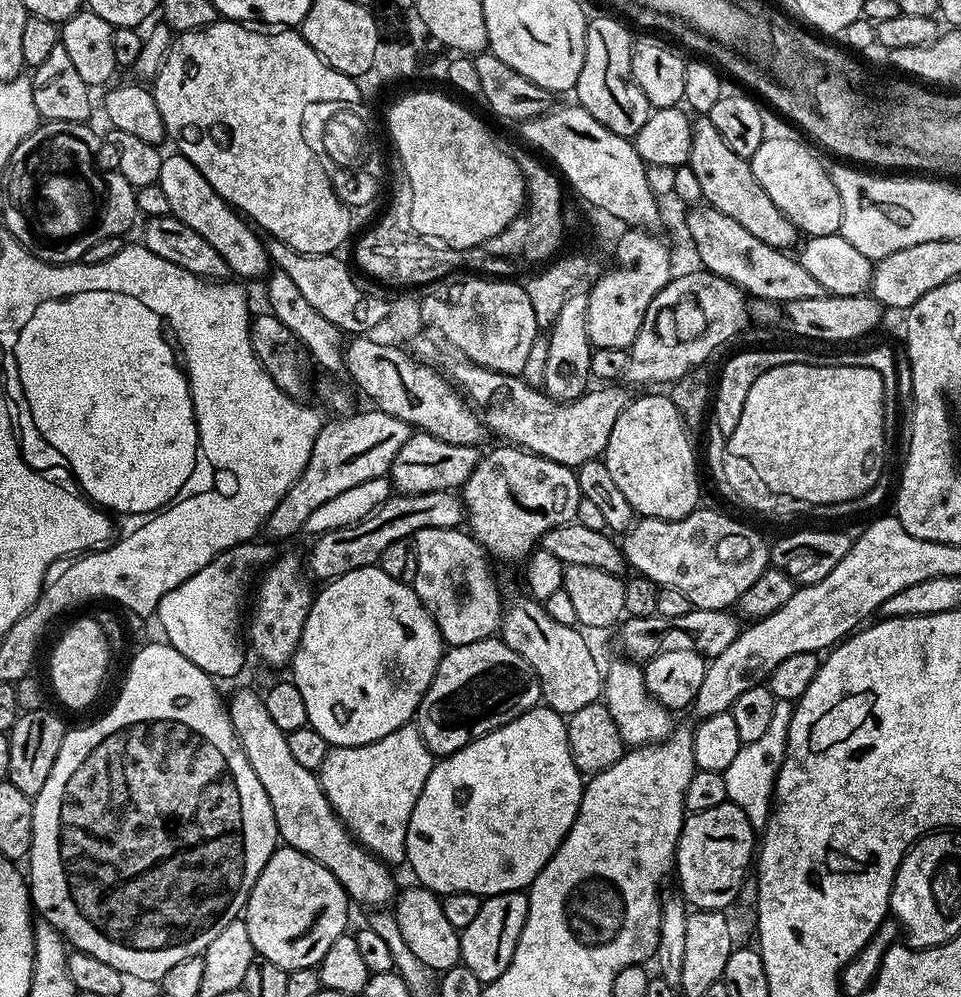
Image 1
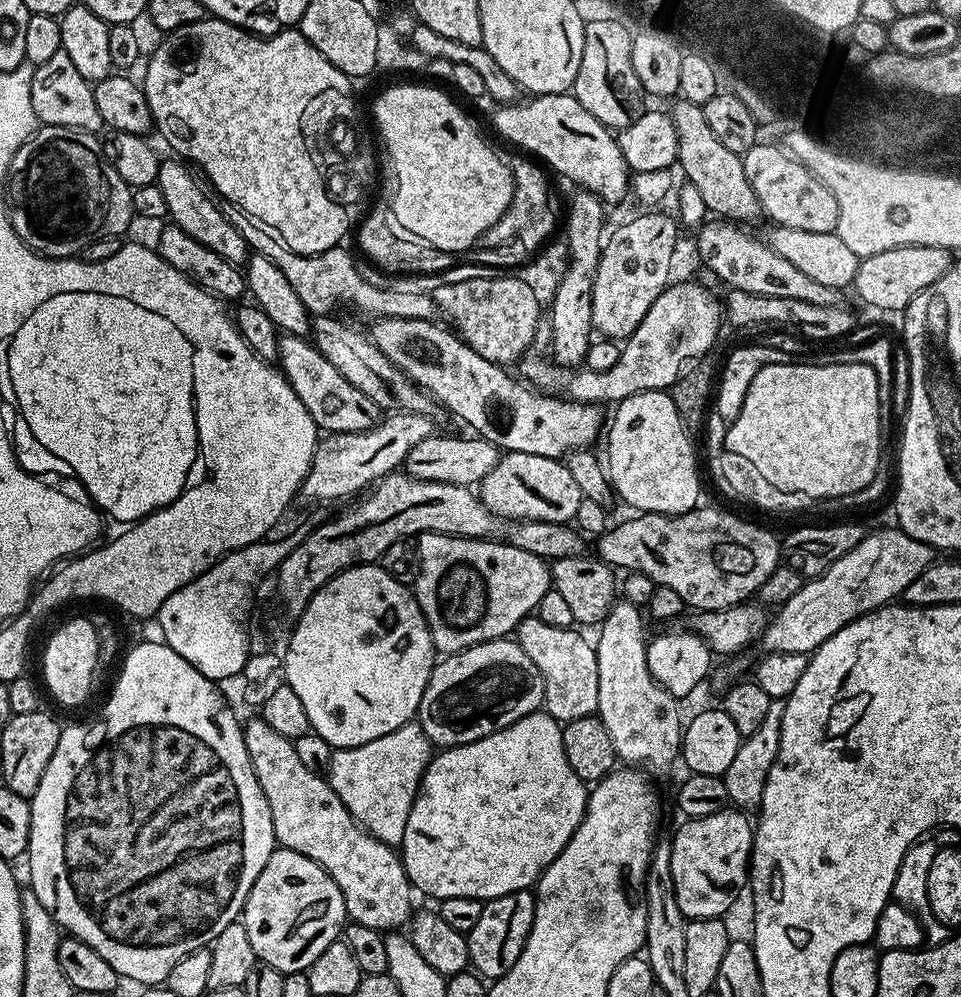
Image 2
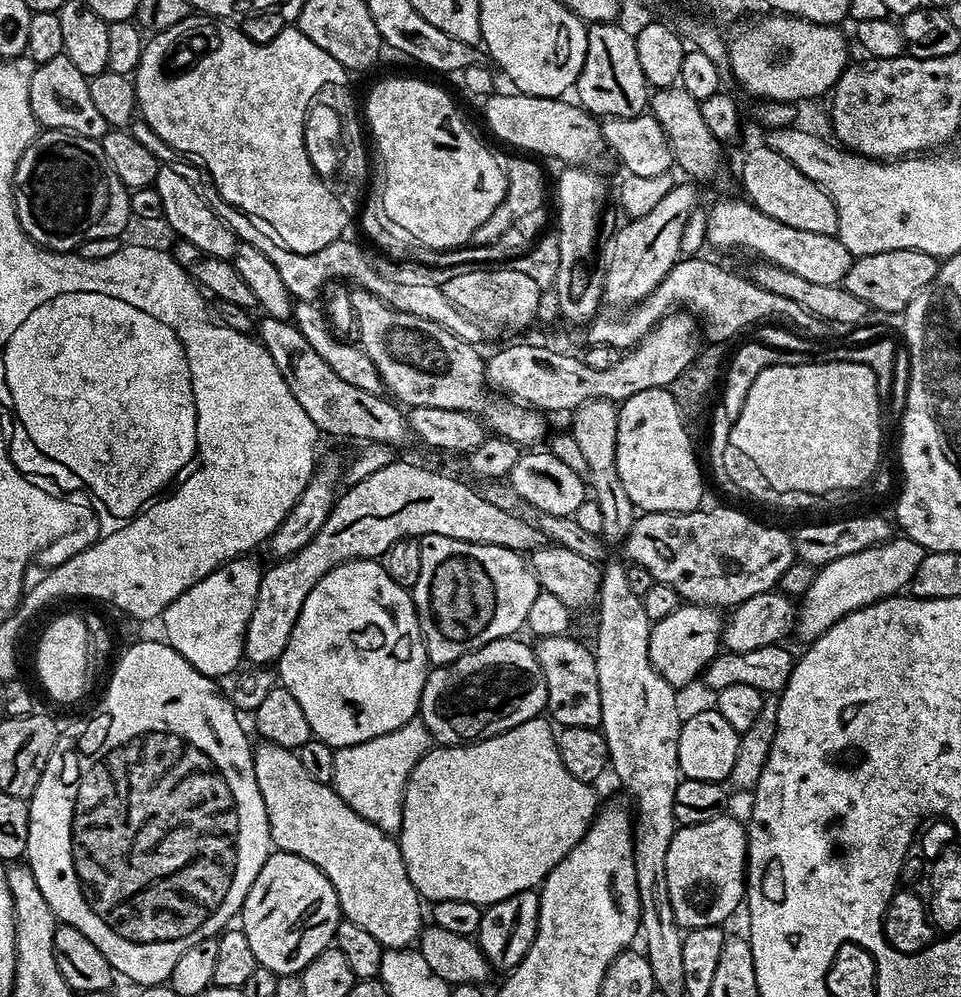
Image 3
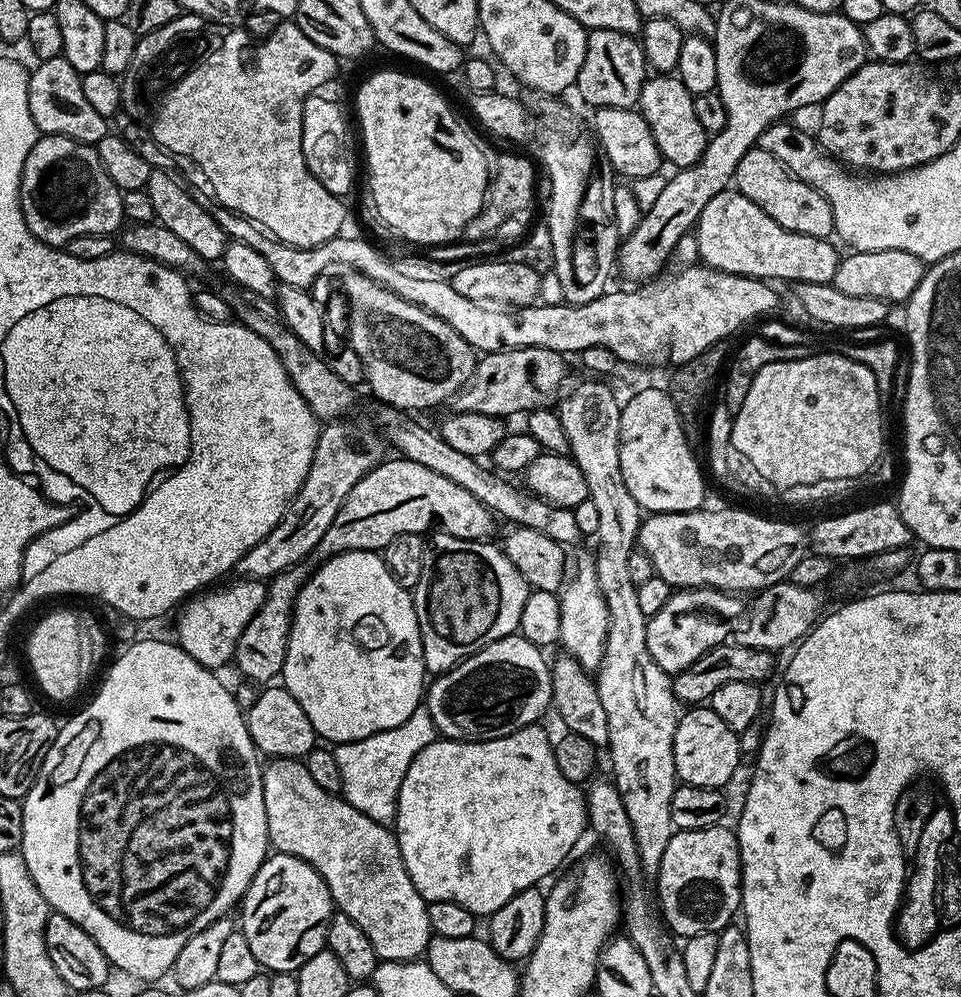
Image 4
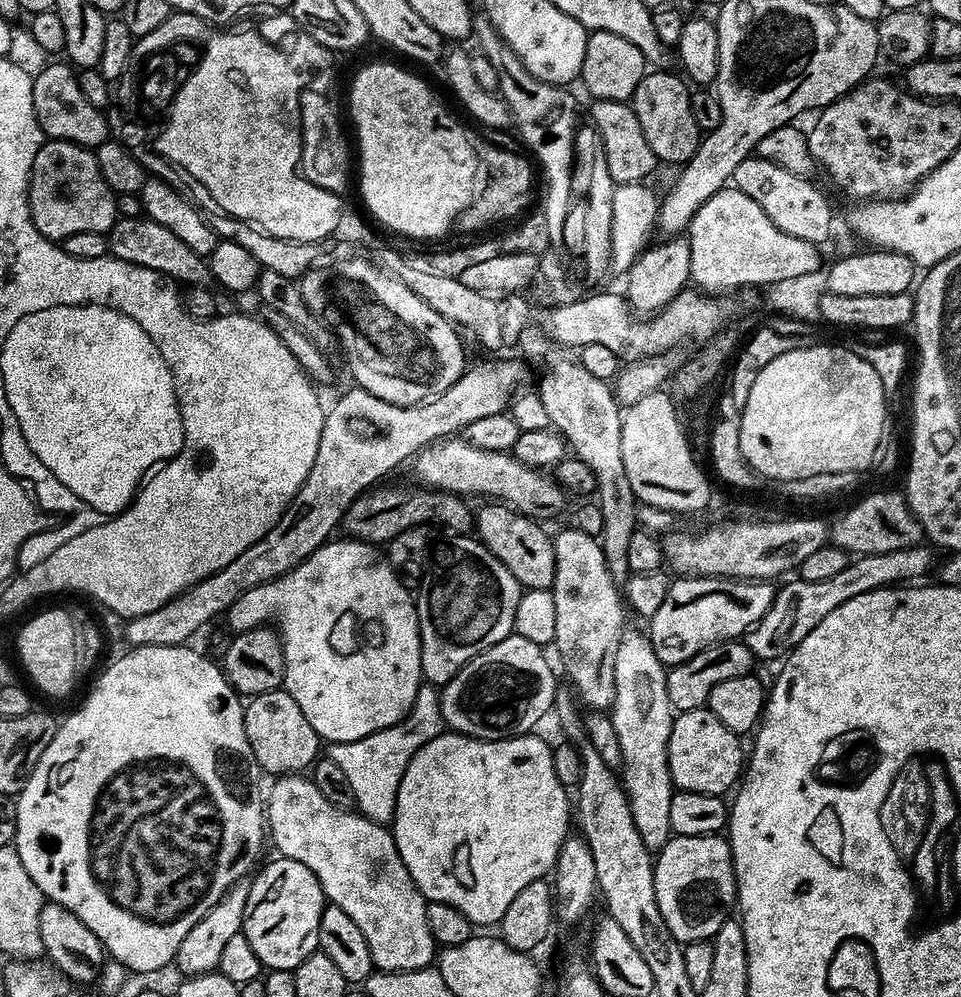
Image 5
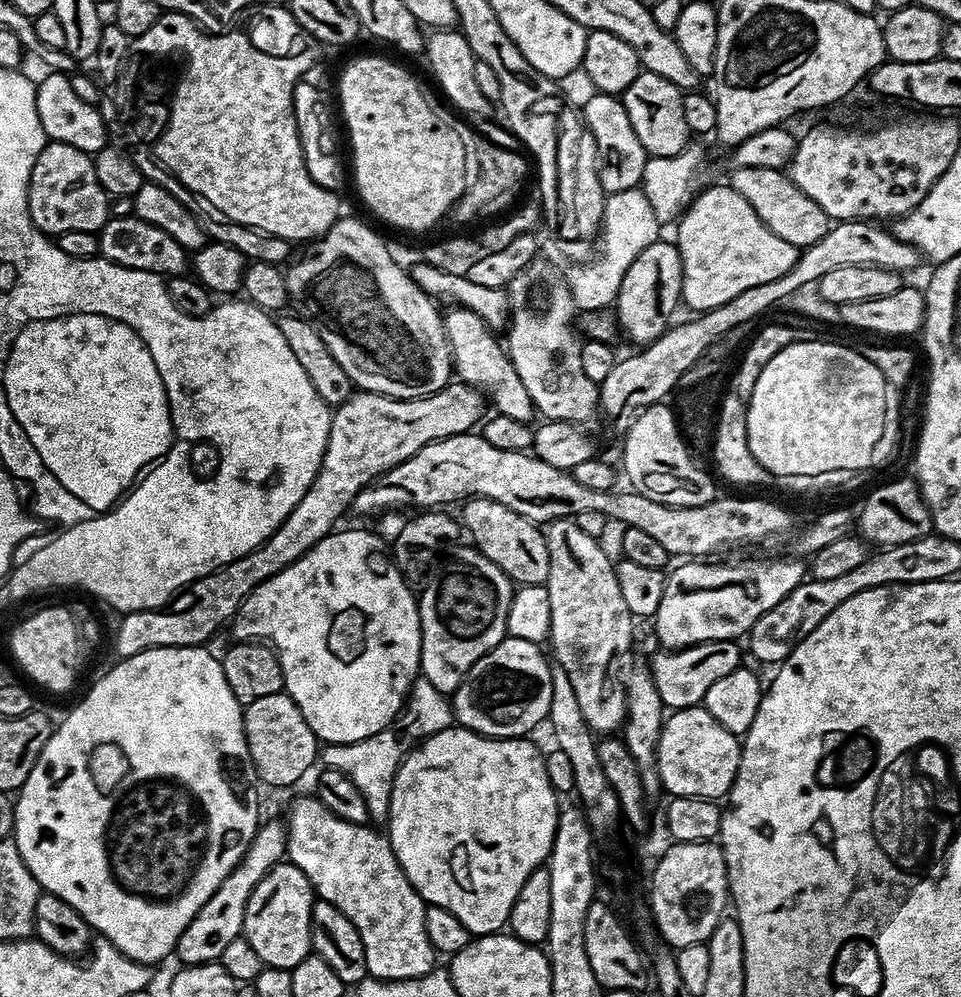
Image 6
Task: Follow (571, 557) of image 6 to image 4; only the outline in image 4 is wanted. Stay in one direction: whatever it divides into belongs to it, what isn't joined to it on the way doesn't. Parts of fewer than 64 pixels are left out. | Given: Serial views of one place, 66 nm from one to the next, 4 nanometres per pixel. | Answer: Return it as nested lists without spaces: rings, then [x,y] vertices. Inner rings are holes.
[[[591,555],[577,558],[576,569],[573,572],[571,569],[570,575],[565,579],[559,598],[562,610],[560,644],[563,651],[567,655],[573,656],[583,668],[599,669],[600,664],[604,661],[610,618],[608,617],[606,598],[598,584],[596,561]]]

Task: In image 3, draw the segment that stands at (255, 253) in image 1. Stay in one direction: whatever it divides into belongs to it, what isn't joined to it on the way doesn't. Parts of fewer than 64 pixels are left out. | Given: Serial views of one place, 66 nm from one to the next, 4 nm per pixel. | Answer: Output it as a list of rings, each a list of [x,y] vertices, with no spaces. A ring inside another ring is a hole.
[[[161,167],[154,187],[162,198],[163,223],[177,232],[179,239],[192,243],[205,257],[231,261],[236,254],[236,235],[222,222],[211,203],[200,197],[200,192],[176,168]]]

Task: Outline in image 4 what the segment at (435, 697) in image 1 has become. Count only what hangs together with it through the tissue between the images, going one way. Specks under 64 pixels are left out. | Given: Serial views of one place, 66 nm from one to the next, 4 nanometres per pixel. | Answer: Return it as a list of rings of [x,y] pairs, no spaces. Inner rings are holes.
[[[513,634],[490,642],[473,656],[467,656],[449,672],[439,673],[436,680],[427,685],[426,707],[434,718],[437,733],[446,740],[493,740],[537,723],[544,711],[549,711],[552,702],[552,670],[545,653],[537,644],[532,644],[519,634]]]

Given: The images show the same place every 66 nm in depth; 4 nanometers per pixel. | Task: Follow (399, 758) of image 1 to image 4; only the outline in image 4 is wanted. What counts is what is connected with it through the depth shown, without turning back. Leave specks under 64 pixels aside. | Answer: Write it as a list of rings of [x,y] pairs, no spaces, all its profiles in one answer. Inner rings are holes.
[[[421,706],[410,714],[410,718],[406,718],[406,722],[402,722],[402,726],[370,734],[364,740],[336,744],[334,751],[338,770],[342,770],[344,799],[354,806],[354,810],[366,814],[366,818],[374,818],[374,822],[385,826],[391,825],[398,810],[398,790],[402,790],[402,778],[406,778],[410,762],[418,758],[418,750],[426,750],[426,746],[433,744],[437,738],[434,718],[426,706]]]

